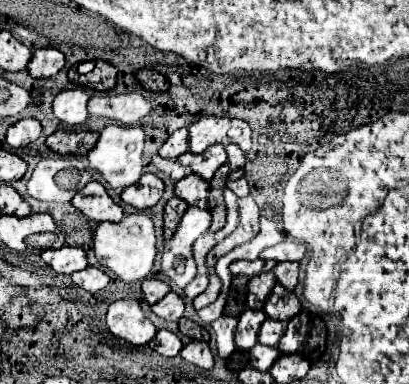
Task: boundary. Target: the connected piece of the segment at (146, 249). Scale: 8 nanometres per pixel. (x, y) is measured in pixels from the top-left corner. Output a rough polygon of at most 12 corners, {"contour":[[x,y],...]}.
{"contour":[[147,214],[99,222],[93,250],[123,282],[145,280],[157,254]]}

